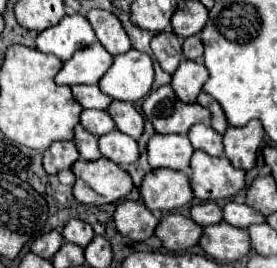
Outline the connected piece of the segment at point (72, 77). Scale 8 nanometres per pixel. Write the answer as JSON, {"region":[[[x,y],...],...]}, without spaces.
{"region":[[[91,44],[71,56],[55,76],[57,84],[97,84],[99,78],[113,64],[113,56],[99,44]]]}

